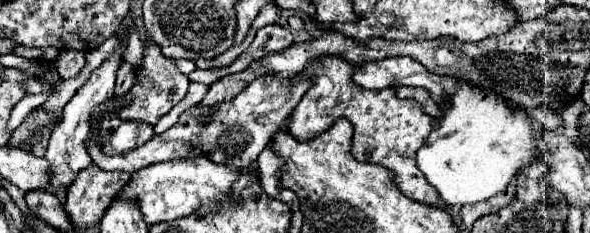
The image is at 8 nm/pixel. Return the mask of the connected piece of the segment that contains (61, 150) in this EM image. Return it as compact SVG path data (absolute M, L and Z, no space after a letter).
M122 51L110 53L108 59L96 71L92 71L90 79L78 89L78 93L64 107L64 119L54 127L50 145L46 151L46 159L52 165L52 187L70 185L82 169L92 165L92 159L86 151L86 141L90 139L90 113L92 113L94 105L98 105L104 99L114 95L114 81L116 81L116 71L118 71L120 63L122 63Z

